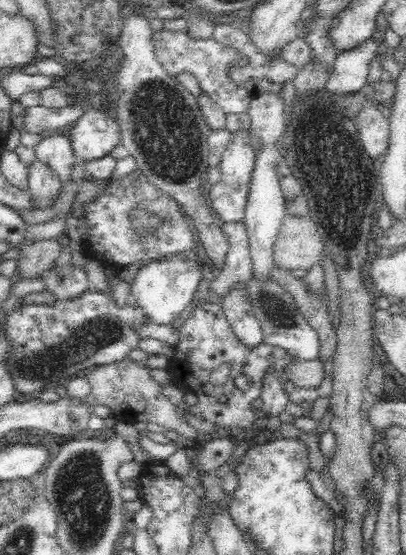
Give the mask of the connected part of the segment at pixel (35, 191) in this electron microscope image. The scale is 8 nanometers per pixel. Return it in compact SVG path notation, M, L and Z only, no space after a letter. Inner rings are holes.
M35 159L28 163L30 194L34 198L34 202L38 204L40 209L50 208L50 206L60 194L64 183L58 174L41 159Z

